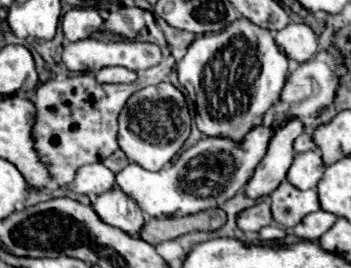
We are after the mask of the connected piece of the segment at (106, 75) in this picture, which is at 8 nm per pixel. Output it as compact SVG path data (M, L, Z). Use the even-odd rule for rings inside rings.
M102 68L96 74L96 78L100 82L114 82L114 84L118 84L118 82L134 82L136 72L132 72L128 68Z

